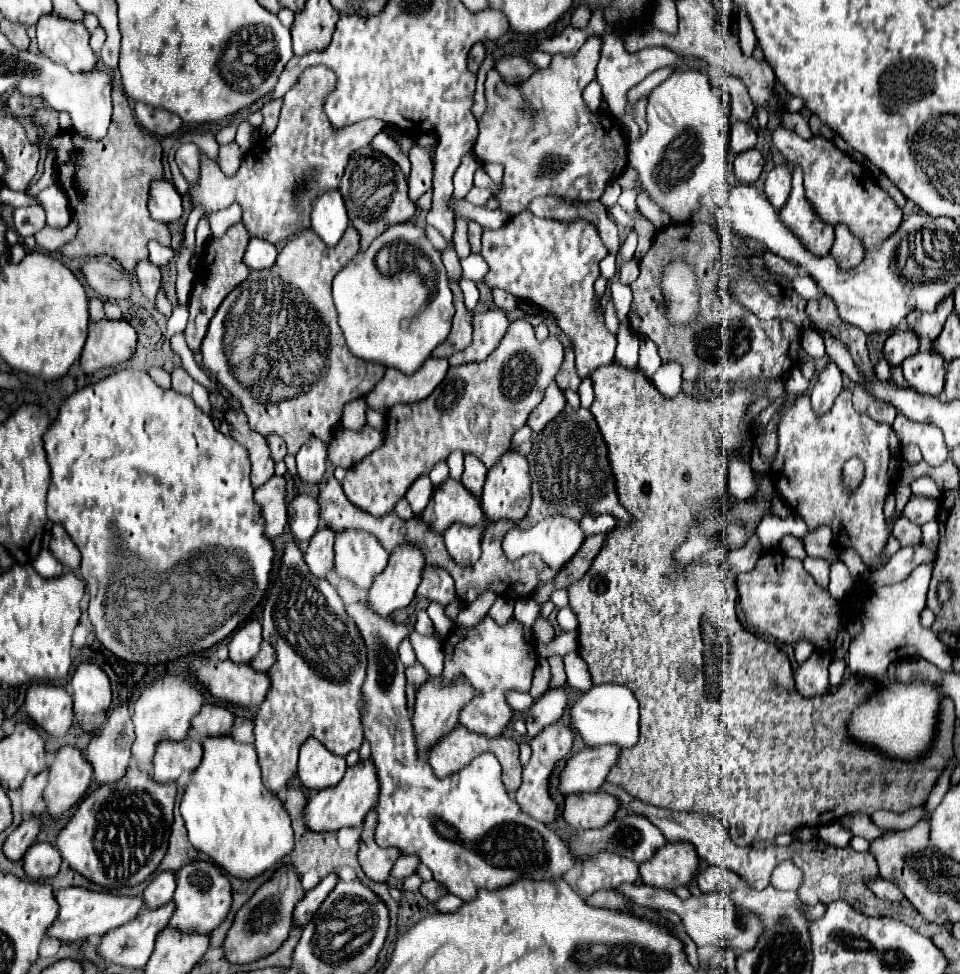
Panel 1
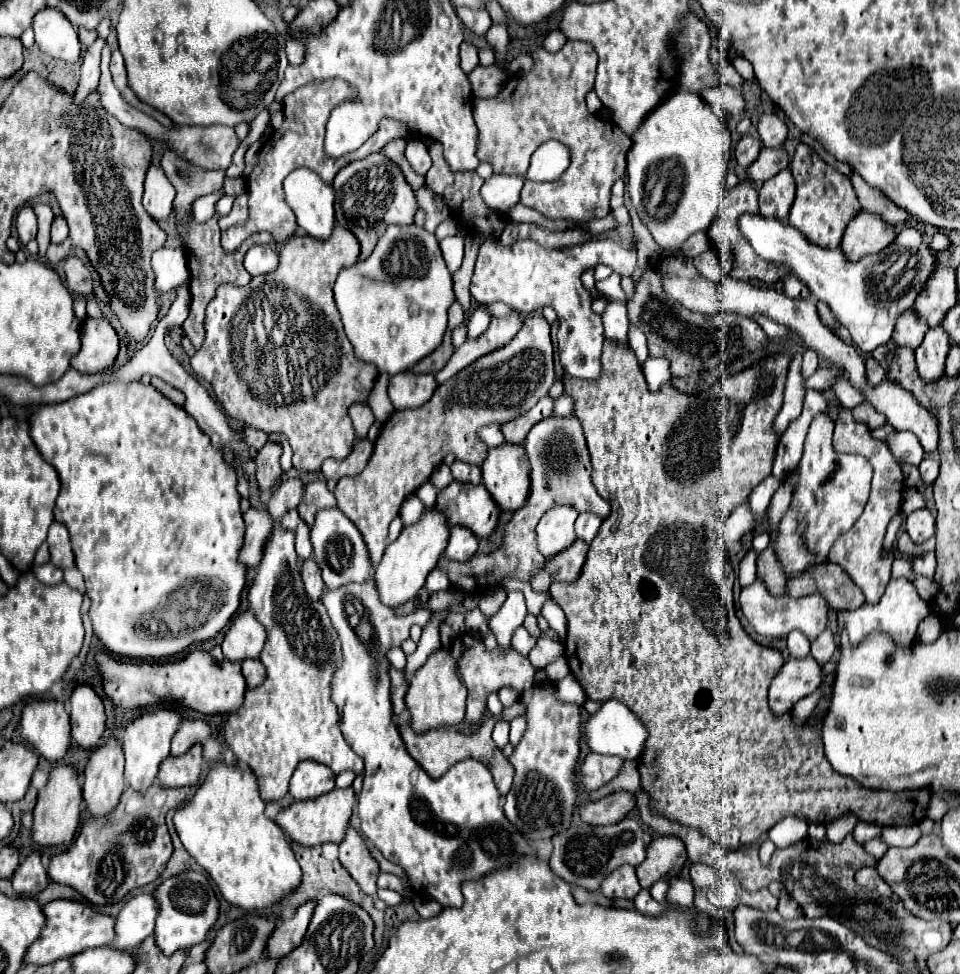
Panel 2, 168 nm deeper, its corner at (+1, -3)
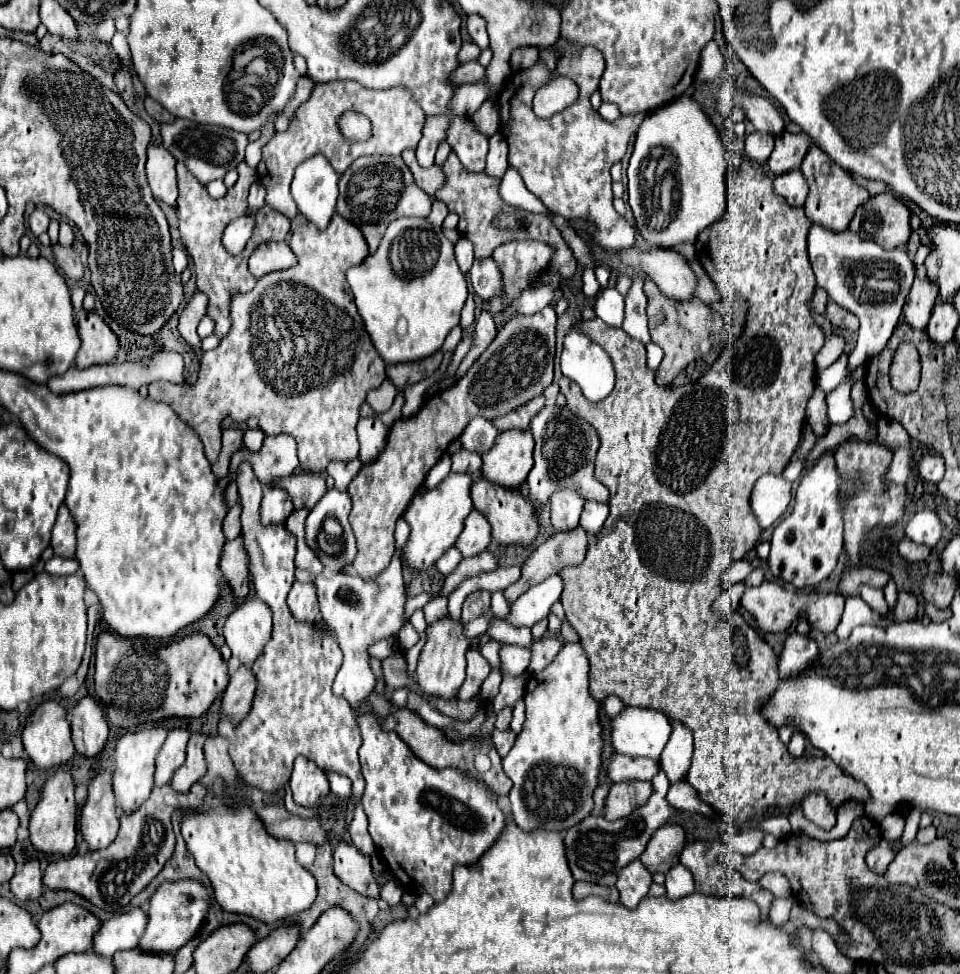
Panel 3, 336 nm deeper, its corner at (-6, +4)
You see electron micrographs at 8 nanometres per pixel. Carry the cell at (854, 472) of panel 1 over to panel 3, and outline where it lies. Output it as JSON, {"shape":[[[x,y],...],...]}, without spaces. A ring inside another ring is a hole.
{"shape":[[[823,454],[805,478],[801,478],[793,512],[773,532],[771,554],[767,558],[771,578],[803,590],[817,586],[835,570],[843,550],[843,498],[839,496],[839,488],[841,478],[835,468],[835,458]]]}

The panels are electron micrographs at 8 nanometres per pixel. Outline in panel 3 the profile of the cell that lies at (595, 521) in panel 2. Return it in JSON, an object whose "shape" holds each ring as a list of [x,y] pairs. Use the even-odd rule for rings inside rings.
{"shape":[[[587,500],[585,508],[583,508],[583,516],[579,518],[579,526],[585,528],[585,532],[589,534],[597,534],[603,528],[603,522],[609,516],[609,508],[603,502],[595,502],[595,500]]]}

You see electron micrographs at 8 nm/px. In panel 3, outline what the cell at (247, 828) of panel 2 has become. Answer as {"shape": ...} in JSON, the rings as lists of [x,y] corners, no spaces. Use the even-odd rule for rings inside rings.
{"shape":[[[221,800],[215,810],[183,816],[181,834],[197,868],[209,880],[215,902],[225,912],[273,924],[295,916],[313,904],[317,894],[315,878],[297,862],[295,846],[287,840],[267,836],[263,822],[251,808],[233,810]]]}

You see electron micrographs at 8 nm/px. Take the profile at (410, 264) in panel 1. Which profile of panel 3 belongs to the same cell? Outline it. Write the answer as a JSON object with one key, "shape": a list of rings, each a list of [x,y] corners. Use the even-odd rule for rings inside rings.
{"shape":[[[399,218],[391,222],[377,252],[367,256],[359,266],[347,270],[347,282],[373,346],[385,364],[415,362],[439,352],[447,334],[459,324],[459,314],[469,294],[467,280],[453,254],[453,244],[443,236],[441,228],[433,226],[425,218]]]}

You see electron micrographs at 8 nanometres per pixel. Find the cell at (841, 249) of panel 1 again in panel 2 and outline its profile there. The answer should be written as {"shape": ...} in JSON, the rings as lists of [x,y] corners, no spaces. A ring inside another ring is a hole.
{"shape":[[[860,211],[846,227],[840,249],[850,261],[858,261],[866,255],[880,253],[894,241],[896,233],[874,213]]]}

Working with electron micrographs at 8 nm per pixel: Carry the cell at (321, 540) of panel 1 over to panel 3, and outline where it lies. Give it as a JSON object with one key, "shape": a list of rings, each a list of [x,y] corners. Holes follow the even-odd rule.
{"shape":[[[295,582],[287,596],[287,606],[295,620],[303,624],[313,624],[319,618],[319,602],[313,582]]]}

